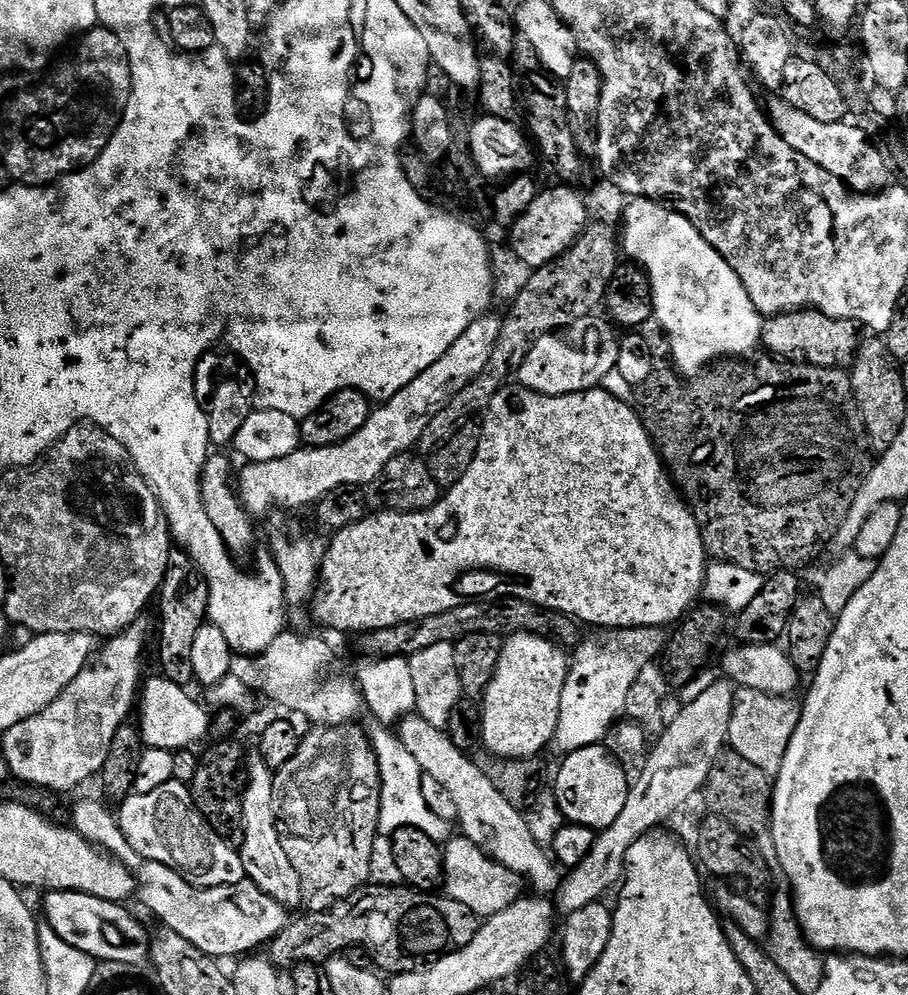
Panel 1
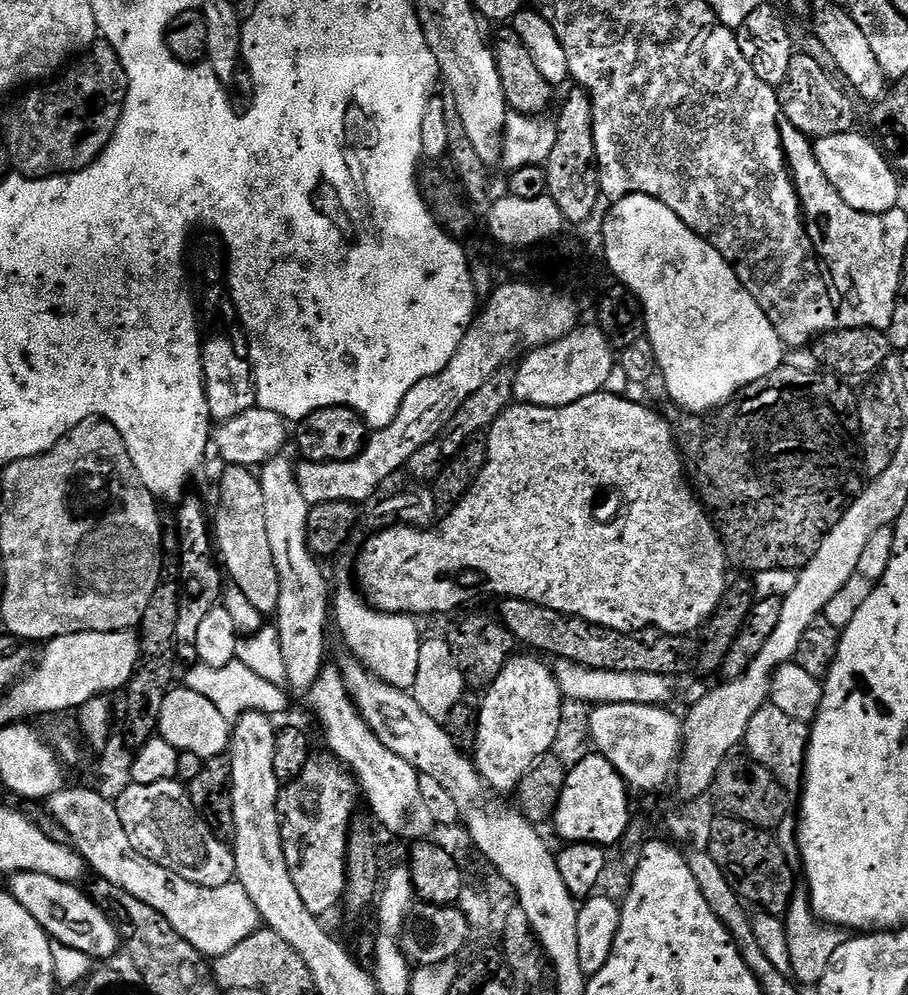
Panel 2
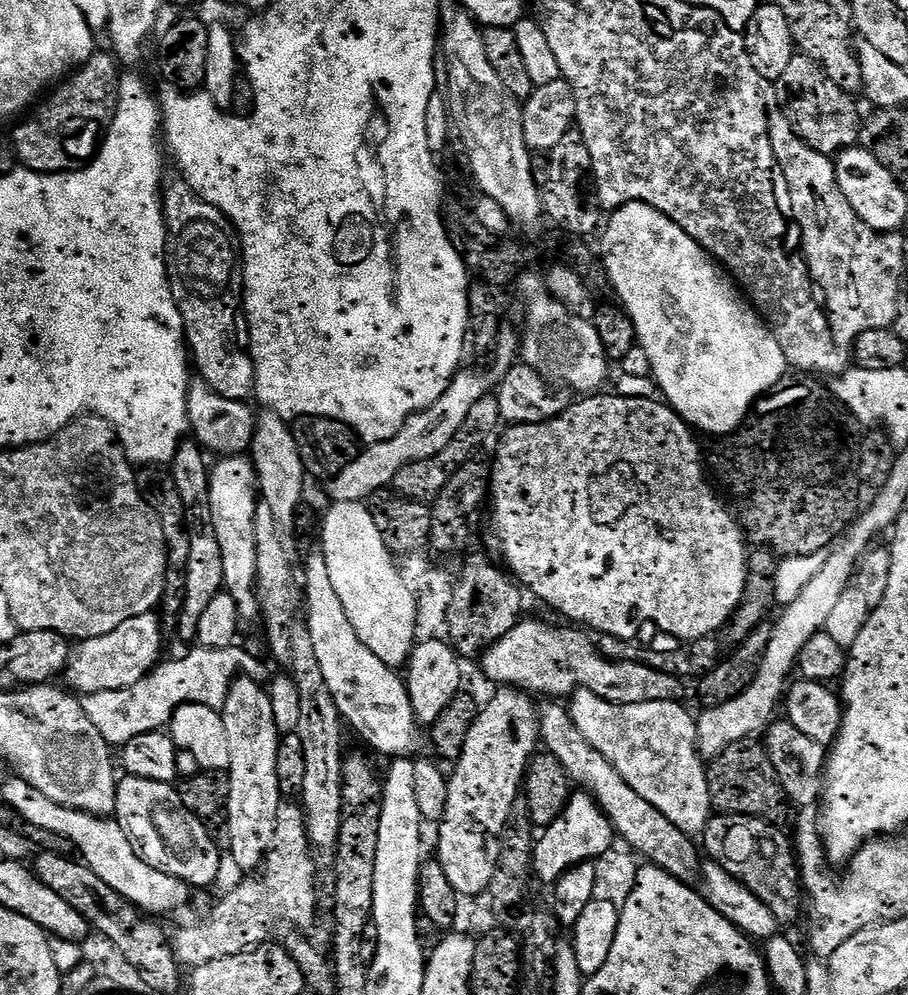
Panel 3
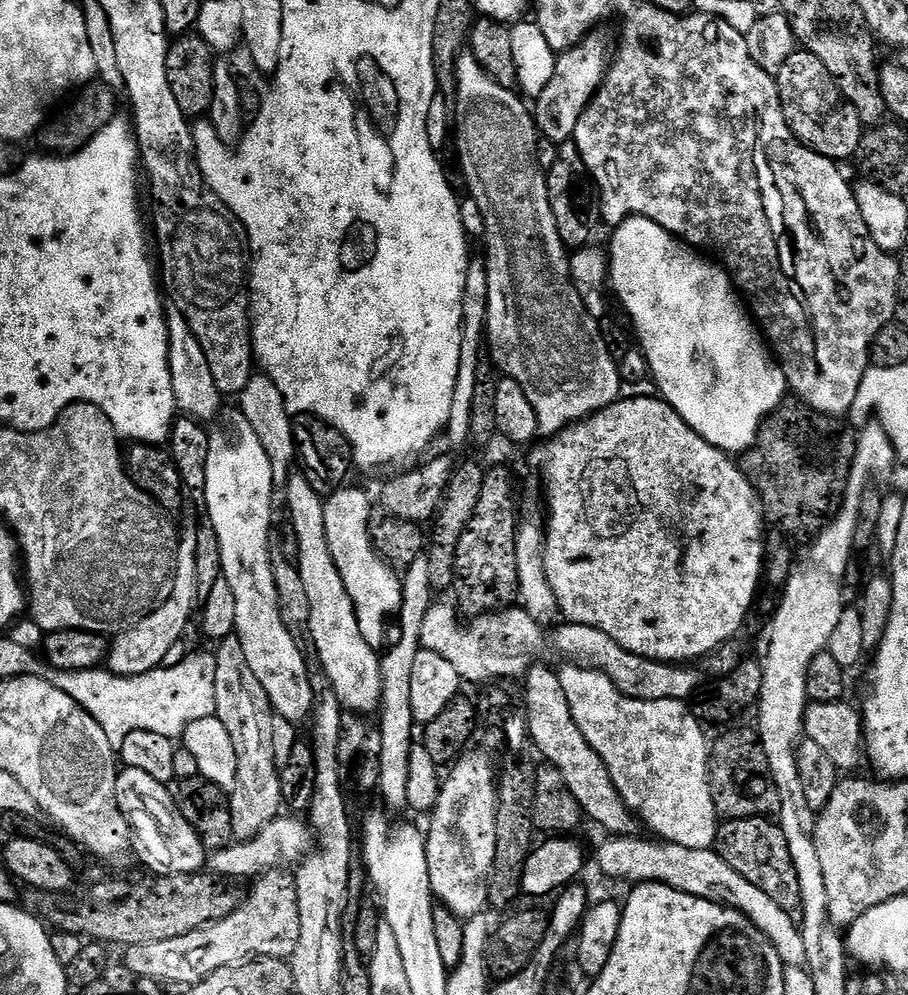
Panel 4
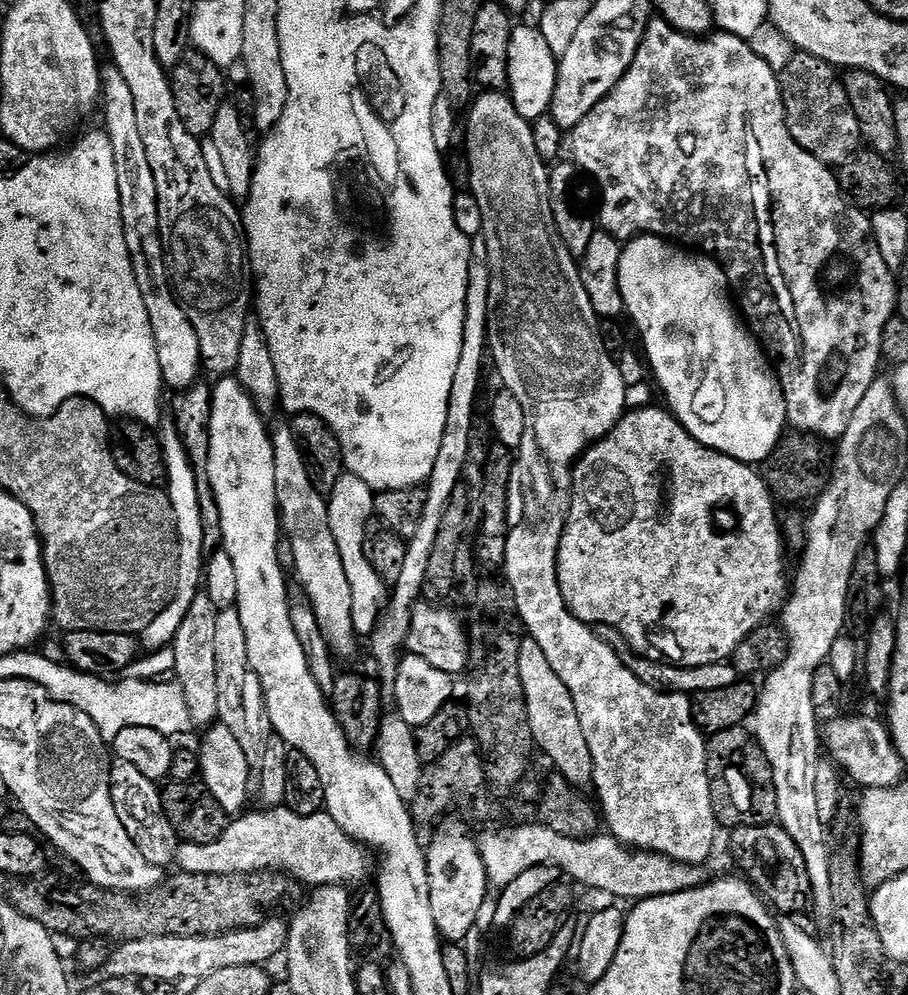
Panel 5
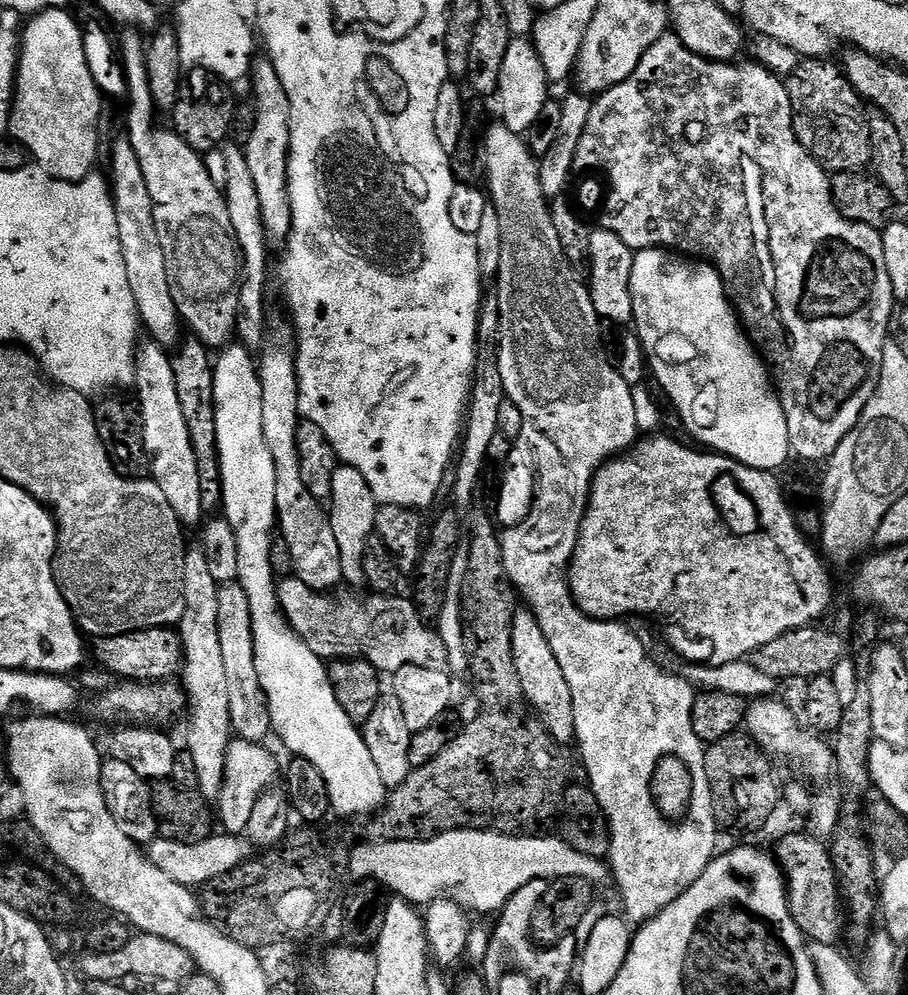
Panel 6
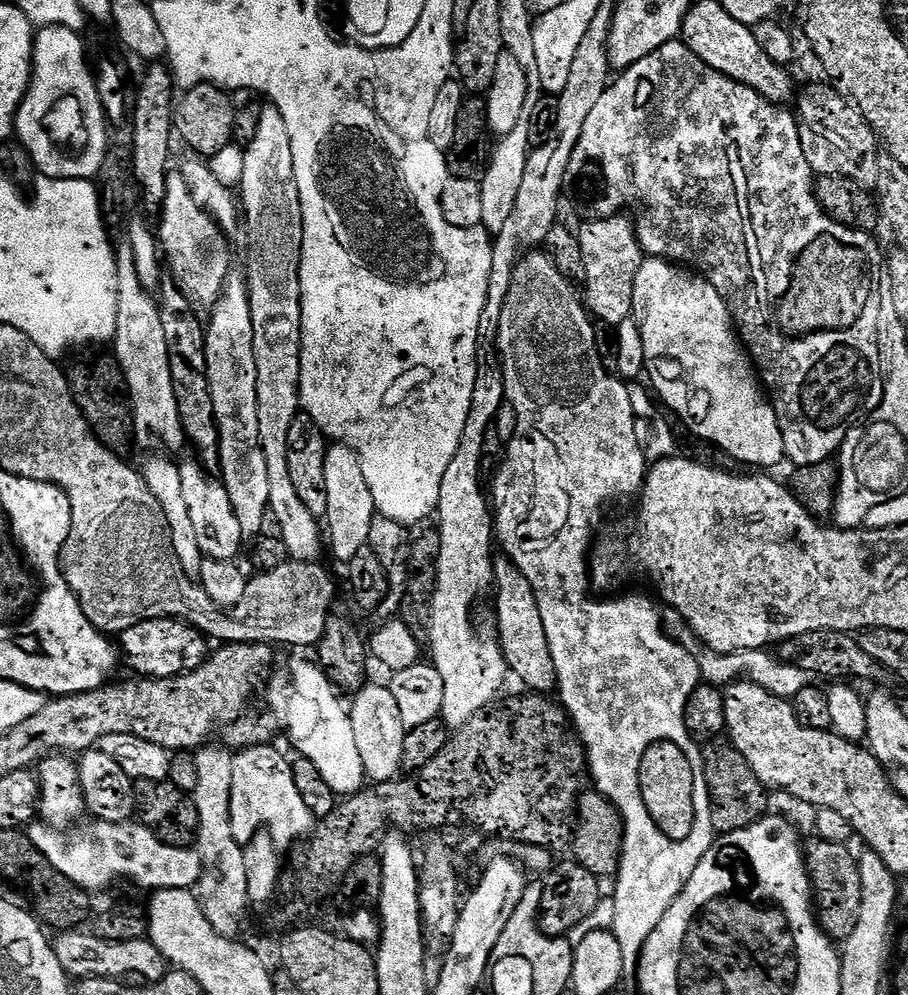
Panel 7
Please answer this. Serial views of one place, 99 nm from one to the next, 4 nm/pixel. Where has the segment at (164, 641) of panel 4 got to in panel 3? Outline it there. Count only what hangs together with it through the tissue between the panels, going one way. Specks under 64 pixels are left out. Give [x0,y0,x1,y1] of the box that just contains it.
[67,611,165,694]

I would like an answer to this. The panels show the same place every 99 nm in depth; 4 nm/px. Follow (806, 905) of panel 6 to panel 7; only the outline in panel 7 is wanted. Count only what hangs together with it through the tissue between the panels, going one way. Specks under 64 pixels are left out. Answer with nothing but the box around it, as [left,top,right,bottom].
[802,835,862,942]

